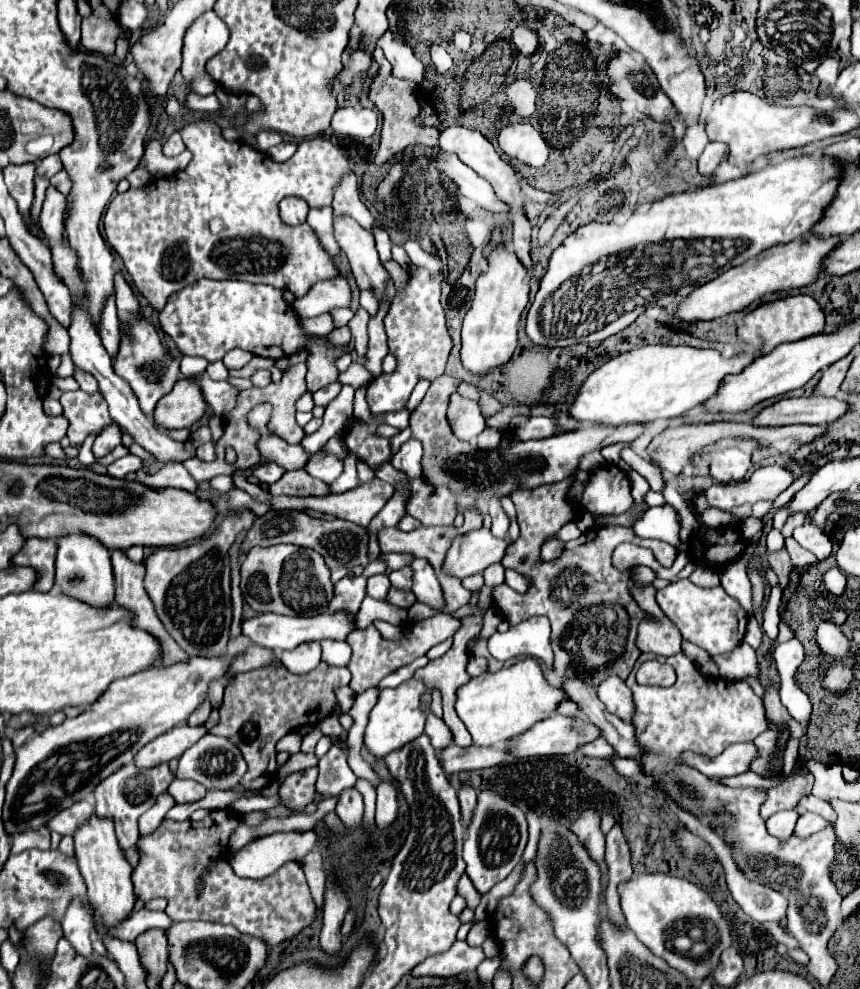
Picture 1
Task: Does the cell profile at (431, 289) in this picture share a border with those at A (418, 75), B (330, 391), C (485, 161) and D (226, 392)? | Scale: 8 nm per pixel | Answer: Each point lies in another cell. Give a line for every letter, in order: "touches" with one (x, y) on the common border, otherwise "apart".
A: apart
B: apart
C: apart
D: apart

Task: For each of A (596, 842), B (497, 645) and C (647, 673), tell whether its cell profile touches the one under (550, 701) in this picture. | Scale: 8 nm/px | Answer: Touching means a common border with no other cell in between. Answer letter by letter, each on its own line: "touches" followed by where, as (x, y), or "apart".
A: apart
B: touches (531, 657)
C: apart

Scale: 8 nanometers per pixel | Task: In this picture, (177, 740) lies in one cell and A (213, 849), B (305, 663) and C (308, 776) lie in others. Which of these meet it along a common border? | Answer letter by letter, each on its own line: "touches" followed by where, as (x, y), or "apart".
A: apart
B: apart
C: apart

